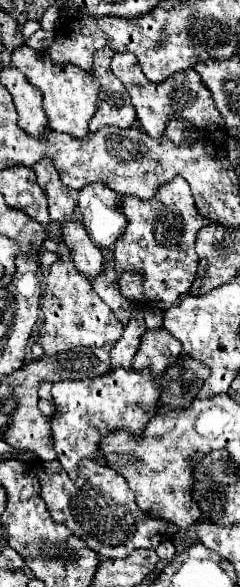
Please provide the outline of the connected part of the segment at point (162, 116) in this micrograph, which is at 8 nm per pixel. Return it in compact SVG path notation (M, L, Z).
M116 54L112 58L112 72L128 88L132 104L138 112L138 120L140 120L140 124L148 136L158 138L160 132L164 132L168 120L186 120L192 126L208 130L208 132L224 128L224 120L222 120L220 112L216 110L208 88L202 84L200 76L196 72L192 72L192 68L184 70L184 72L176 72L176 76L168 76L168 80L154 84L154 82L146 80L146 76L144 76L134 54Z

